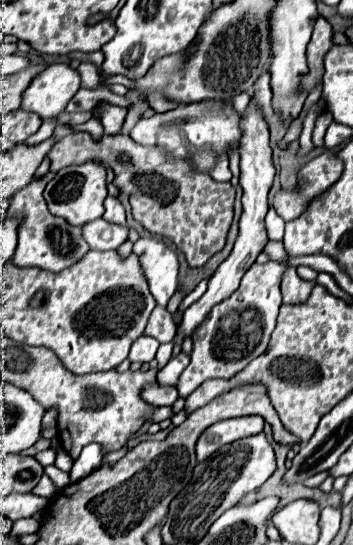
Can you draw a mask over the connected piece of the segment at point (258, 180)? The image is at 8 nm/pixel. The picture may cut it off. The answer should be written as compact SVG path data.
M248 108L246 114L244 114L244 120L242 120L242 126L244 126L244 136L240 140L240 186L244 190L244 196L242 196L242 206L244 206L244 212L240 216L240 234L238 234L238 240L234 244L234 250L232 254L218 266L218 270L214 272L214 276L210 278L208 282L208 290L204 292L204 296L194 302L190 308L184 310L184 316L182 316L182 322L176 330L176 336L174 336L174 344L180 346L184 342L184 338L192 336L192 332L202 324L202 320L210 314L212 306L216 306L218 302L226 300L240 284L240 278L244 276L244 272L248 270L248 266L254 264L256 256L262 252L264 244L268 242L268 236L266 236L266 228L264 228L264 216L268 212L268 192L272 188L272 180L274 180L274 162L272 162L272 148L270 148L270 132L268 132L268 124L264 122L264 116L254 110L254 108Z

